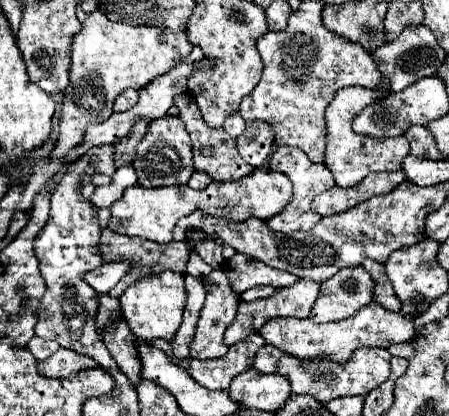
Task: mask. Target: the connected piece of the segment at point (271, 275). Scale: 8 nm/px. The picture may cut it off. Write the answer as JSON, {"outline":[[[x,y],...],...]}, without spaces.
{"outline":[[[235,253],[231,259],[227,259],[223,263],[223,271],[233,285],[233,291],[237,291],[239,295],[257,285],[271,285],[277,289],[277,287],[291,287],[299,281],[291,273],[277,271],[277,269],[267,267],[265,263],[251,259],[249,255],[241,255],[241,253]]]}

